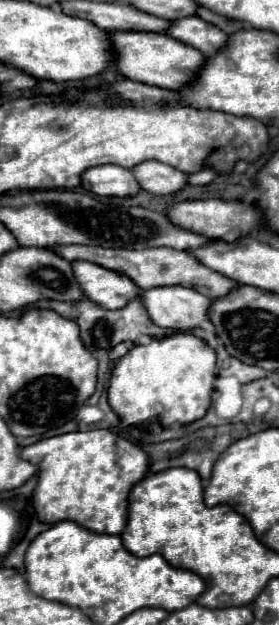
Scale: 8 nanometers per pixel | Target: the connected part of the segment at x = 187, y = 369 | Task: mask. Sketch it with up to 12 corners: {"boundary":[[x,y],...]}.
{"boundary":[[191,333],[133,347],[109,405],[127,425],[207,413],[215,351]]}

